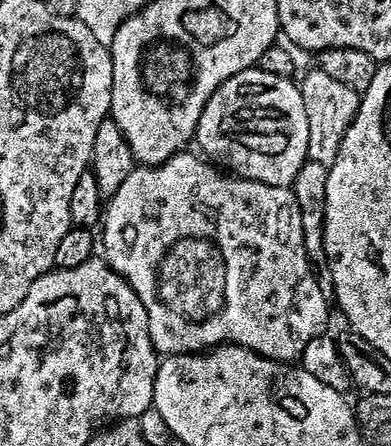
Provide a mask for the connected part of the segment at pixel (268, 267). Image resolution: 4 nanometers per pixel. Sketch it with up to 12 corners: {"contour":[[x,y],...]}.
{"contour":[[137,165],[104,261],[157,355],[327,327],[286,186]]}

